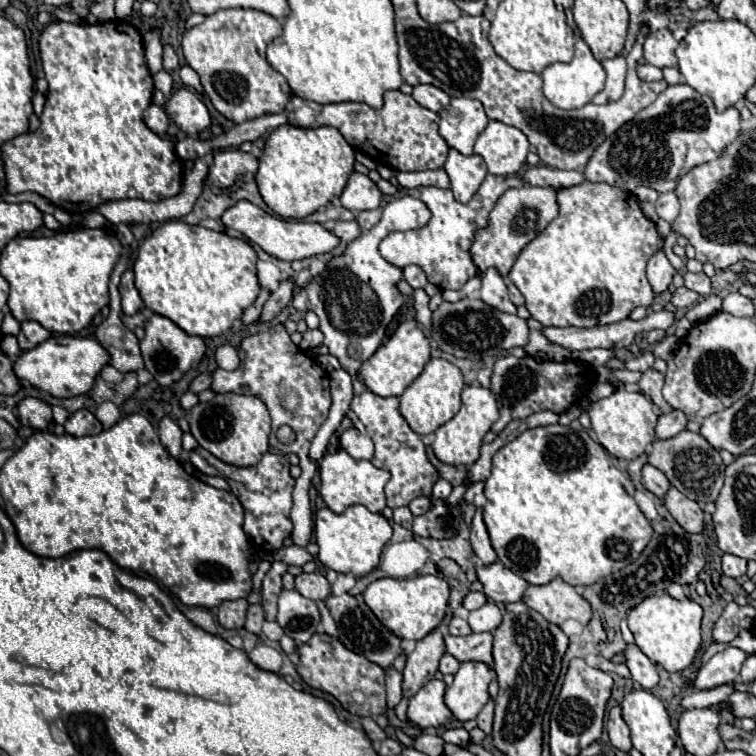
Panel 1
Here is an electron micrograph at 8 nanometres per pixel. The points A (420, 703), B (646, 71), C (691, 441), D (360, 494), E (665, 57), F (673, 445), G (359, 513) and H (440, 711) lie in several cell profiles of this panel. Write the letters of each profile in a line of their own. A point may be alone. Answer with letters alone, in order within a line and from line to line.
A H
B
C F
D
E
G

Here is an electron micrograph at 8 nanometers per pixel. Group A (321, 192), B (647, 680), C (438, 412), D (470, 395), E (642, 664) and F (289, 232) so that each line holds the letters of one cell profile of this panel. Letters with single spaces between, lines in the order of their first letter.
A
B E
C
D
F

